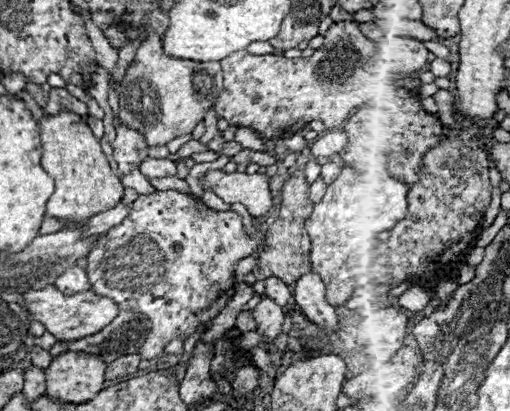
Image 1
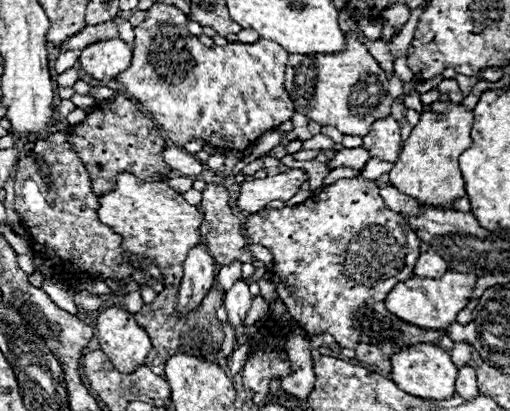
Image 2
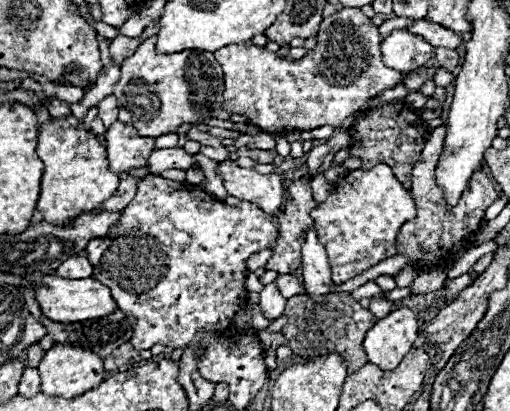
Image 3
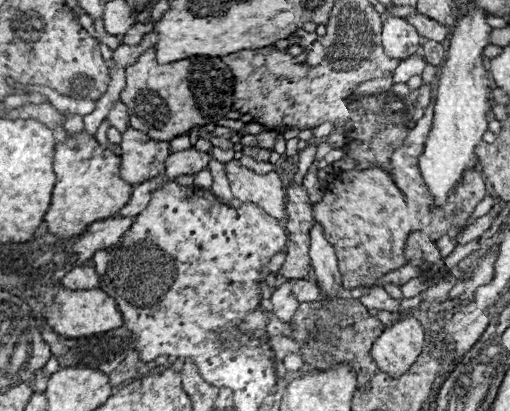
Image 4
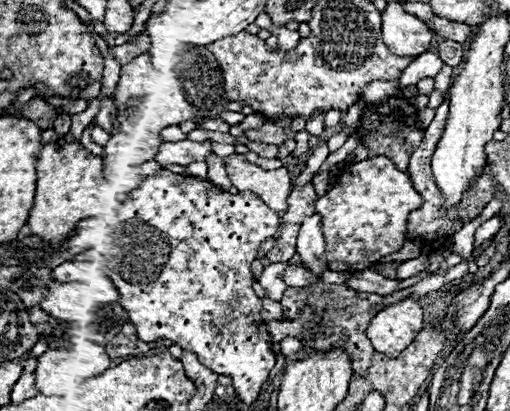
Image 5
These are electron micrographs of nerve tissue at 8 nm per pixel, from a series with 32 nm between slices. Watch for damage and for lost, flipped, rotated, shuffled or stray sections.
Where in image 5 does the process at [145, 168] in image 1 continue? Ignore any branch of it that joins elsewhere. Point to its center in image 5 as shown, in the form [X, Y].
[170, 153]

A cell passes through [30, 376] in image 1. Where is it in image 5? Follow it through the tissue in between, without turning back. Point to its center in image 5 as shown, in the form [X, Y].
[25, 389]

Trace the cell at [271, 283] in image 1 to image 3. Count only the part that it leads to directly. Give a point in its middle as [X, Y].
[289, 285]

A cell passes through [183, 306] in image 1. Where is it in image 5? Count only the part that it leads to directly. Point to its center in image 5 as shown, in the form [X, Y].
[181, 250]

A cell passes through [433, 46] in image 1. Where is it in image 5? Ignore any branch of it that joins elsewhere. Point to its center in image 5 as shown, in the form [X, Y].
[451, 52]

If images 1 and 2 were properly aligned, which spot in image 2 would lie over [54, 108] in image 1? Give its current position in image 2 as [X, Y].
[454, 96]

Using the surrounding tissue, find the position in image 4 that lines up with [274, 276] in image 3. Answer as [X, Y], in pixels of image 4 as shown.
[286, 281]

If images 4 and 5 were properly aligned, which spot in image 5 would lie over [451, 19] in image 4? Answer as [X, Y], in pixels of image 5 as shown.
[472, 19]

